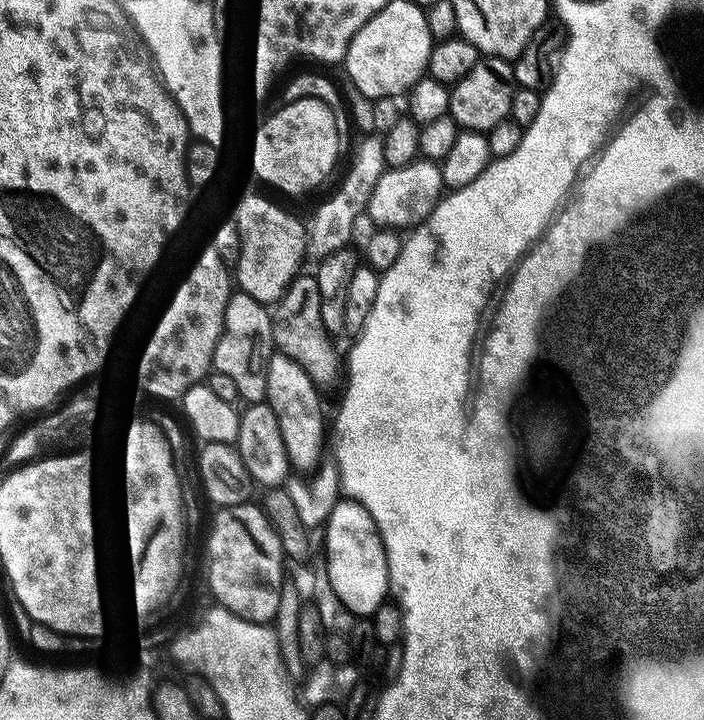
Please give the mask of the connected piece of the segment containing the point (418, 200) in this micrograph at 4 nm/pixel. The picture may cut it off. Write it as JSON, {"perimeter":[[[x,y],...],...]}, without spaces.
{"perimeter":[[[418,158],[411,164],[393,167],[380,182],[373,192],[372,197],[366,205],[366,216],[373,220],[377,229],[403,230],[402,228],[415,229],[423,225],[441,203],[442,197],[446,192],[446,181],[439,163],[425,158]]]}

